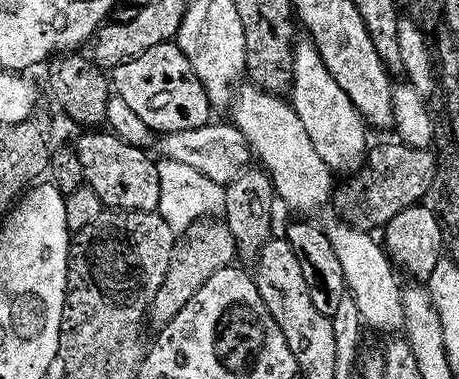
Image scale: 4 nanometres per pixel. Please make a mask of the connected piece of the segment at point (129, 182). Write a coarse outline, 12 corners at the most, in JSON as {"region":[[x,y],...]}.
{"region":[[113,133],[76,150],[85,184],[111,210],[155,214],[155,160]]}

